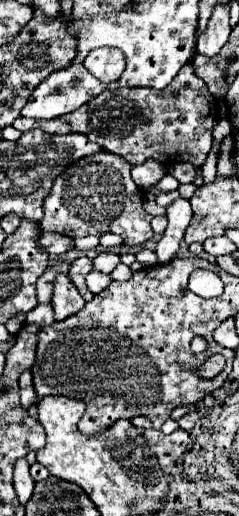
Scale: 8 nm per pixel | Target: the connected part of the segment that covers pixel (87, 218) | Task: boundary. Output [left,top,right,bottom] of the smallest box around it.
[40,151,152,247]

